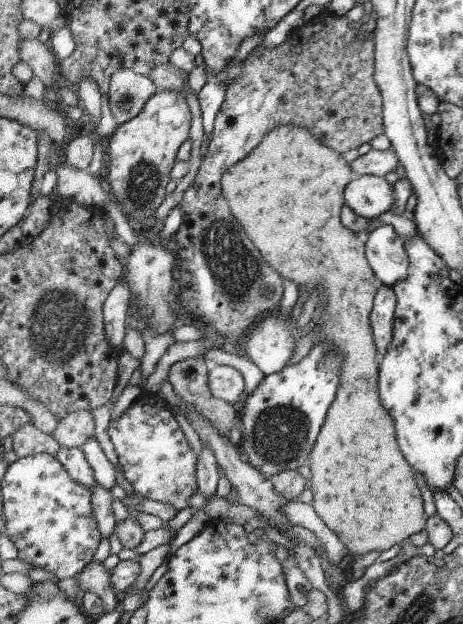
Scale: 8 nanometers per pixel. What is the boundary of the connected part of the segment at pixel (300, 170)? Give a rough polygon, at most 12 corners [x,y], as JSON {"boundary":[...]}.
{"boundary":[[304,126],[226,170],[280,277],[324,281],[315,343],[346,358],[311,506],[357,558],[424,531],[381,401],[355,179]]}

